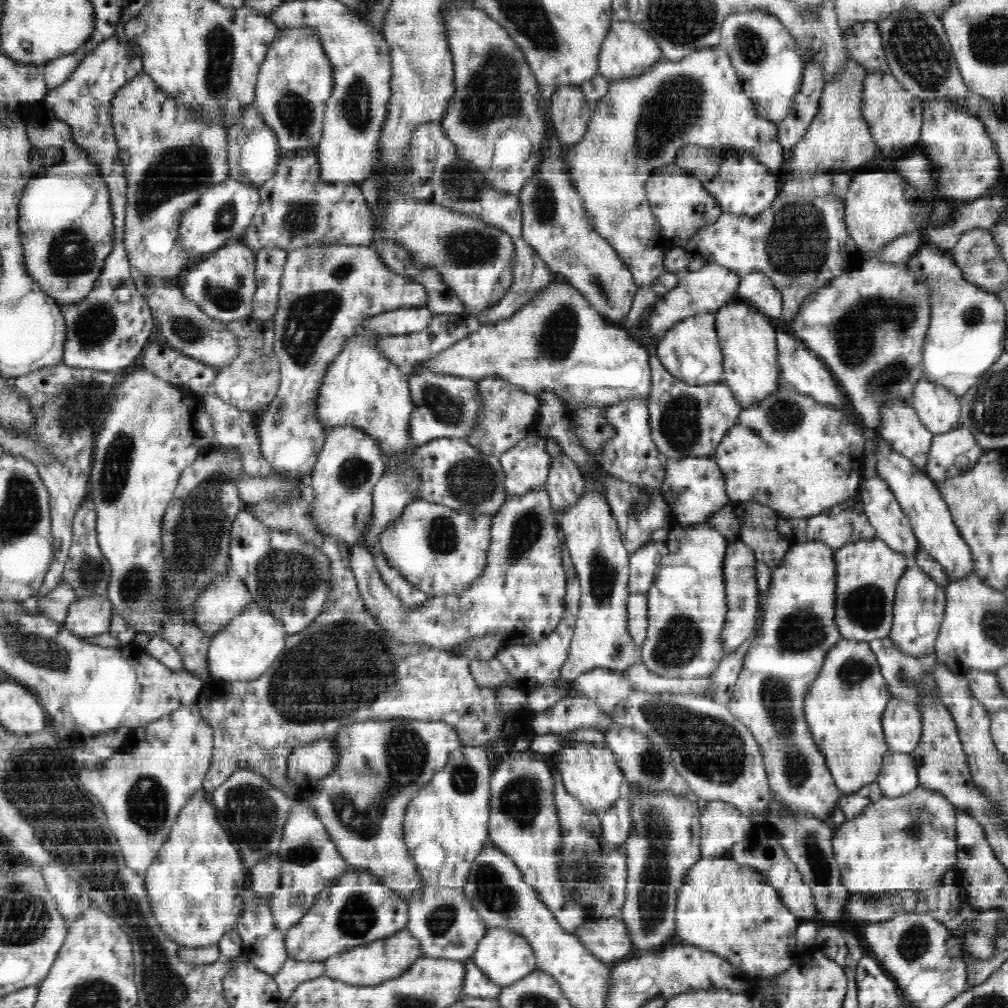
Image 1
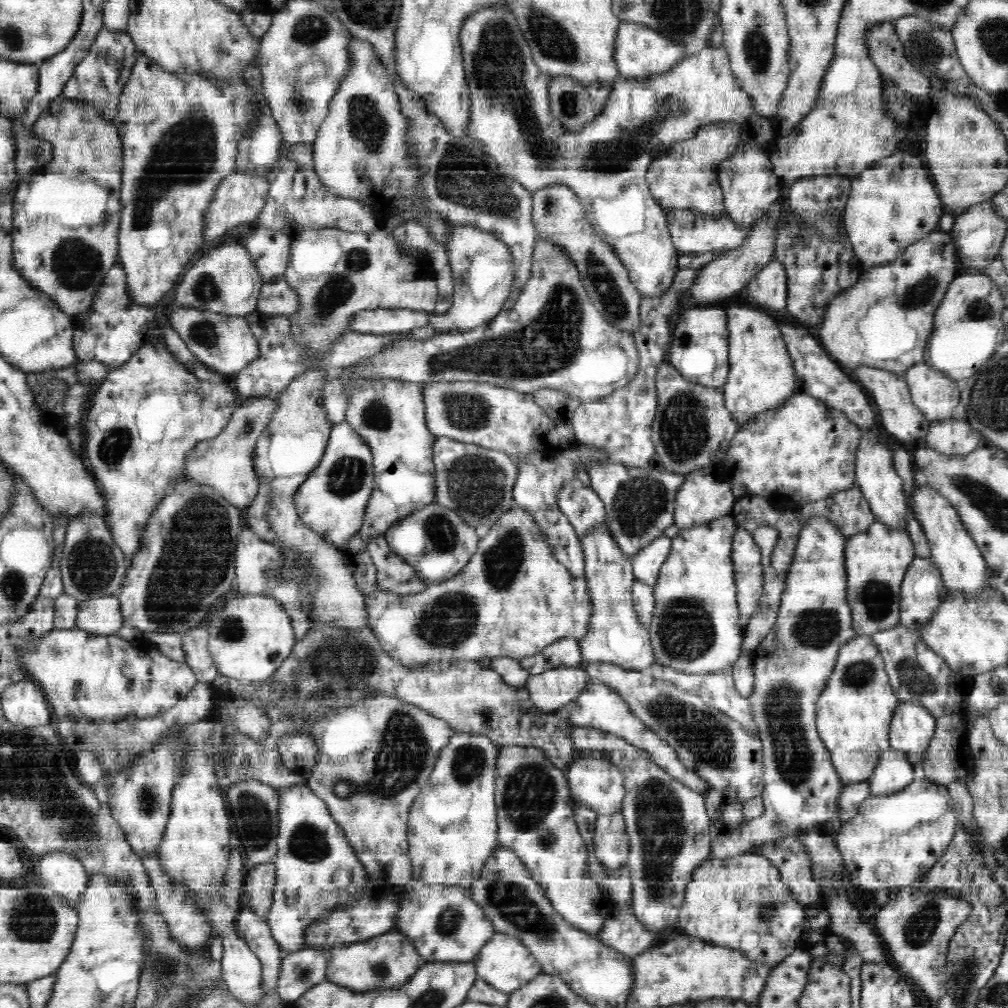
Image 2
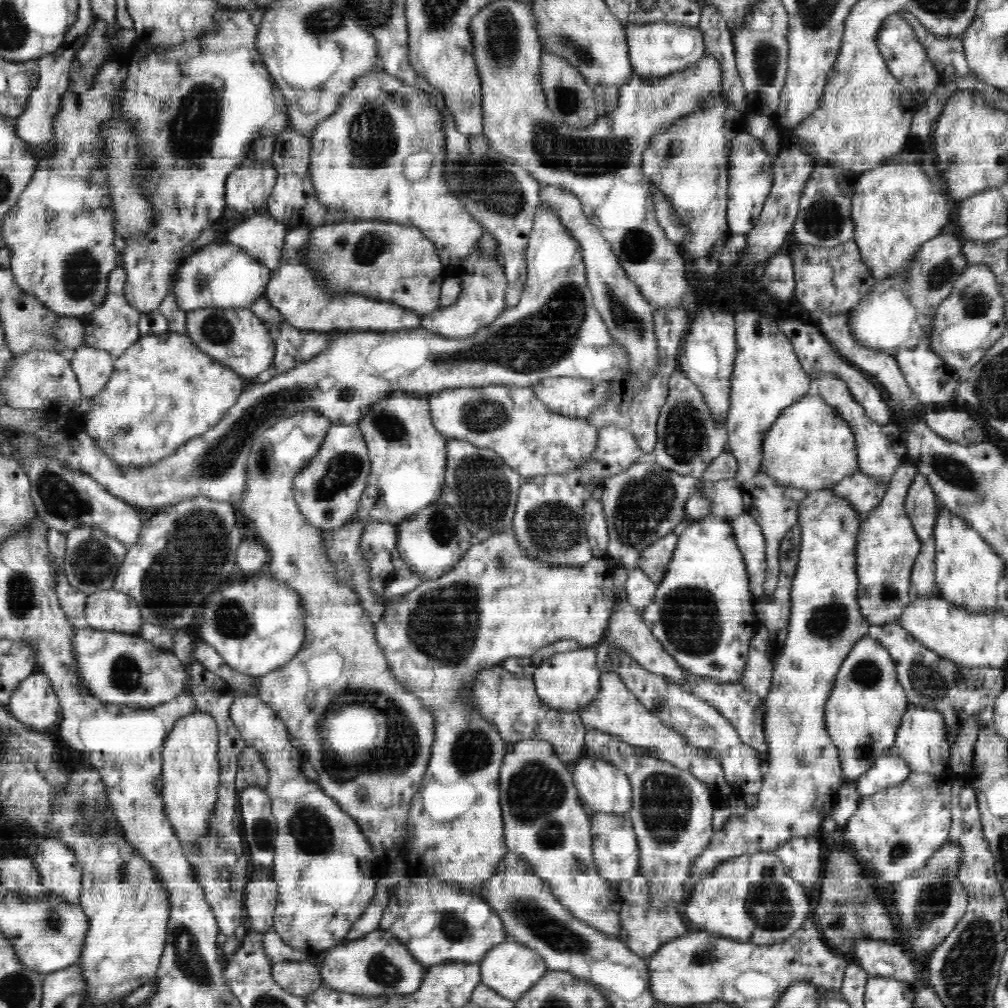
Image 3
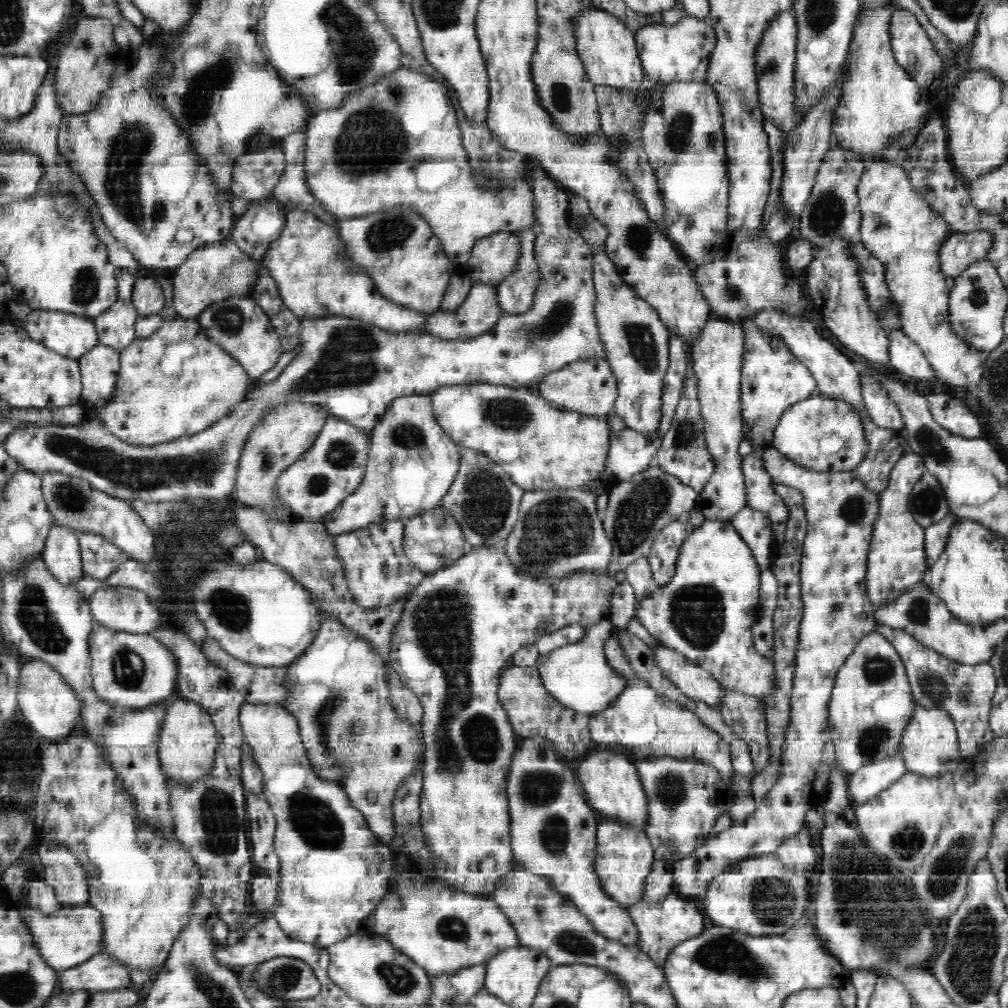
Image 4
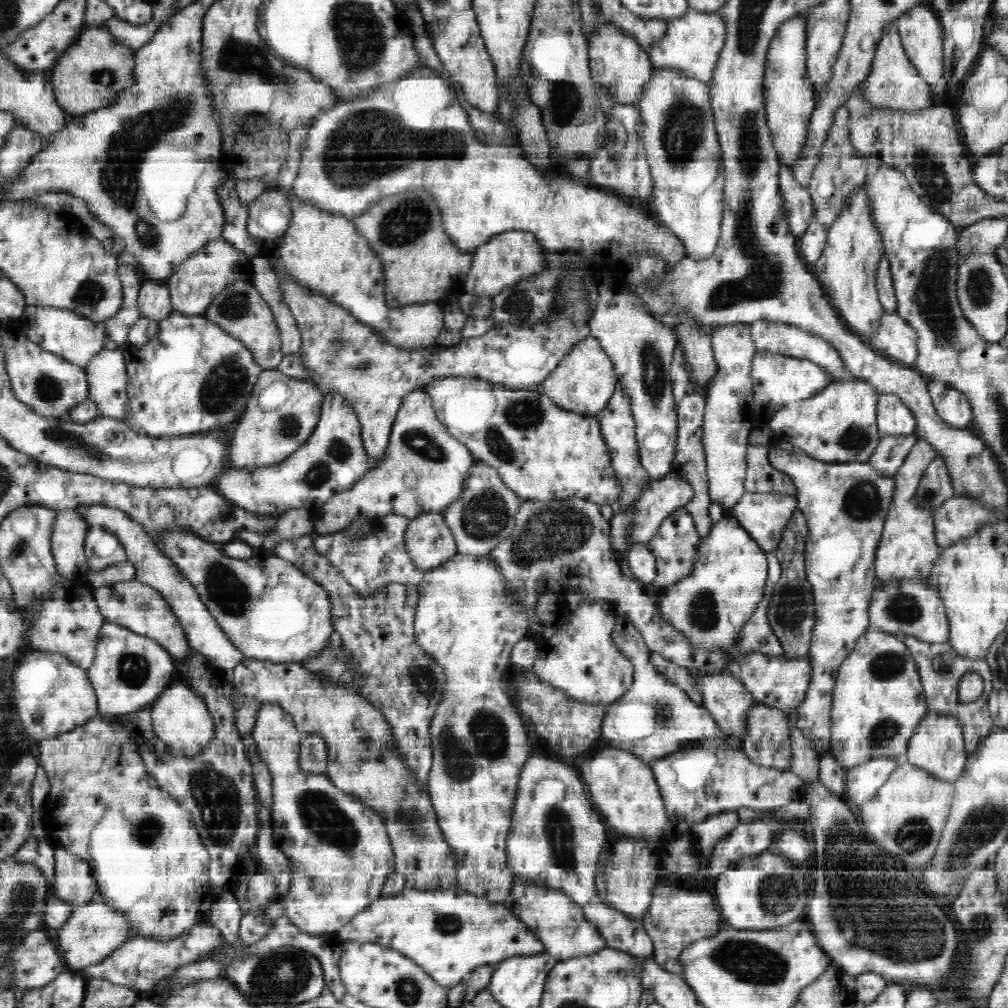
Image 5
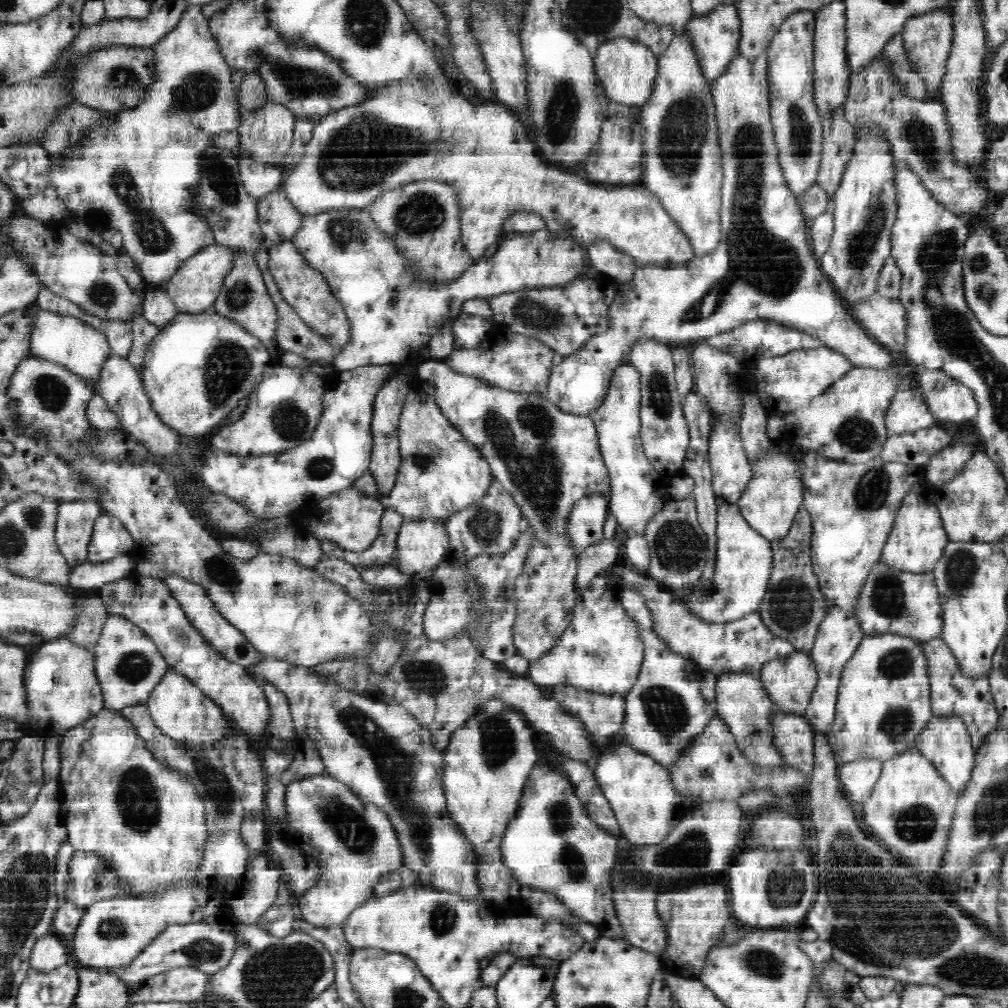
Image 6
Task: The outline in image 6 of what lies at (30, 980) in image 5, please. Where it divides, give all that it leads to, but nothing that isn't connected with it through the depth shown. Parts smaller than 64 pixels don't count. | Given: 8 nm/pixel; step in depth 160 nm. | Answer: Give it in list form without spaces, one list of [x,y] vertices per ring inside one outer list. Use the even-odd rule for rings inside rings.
[[[57,934],[46,935],[36,942],[31,952],[31,968],[50,972],[68,962],[68,948],[60,942]]]

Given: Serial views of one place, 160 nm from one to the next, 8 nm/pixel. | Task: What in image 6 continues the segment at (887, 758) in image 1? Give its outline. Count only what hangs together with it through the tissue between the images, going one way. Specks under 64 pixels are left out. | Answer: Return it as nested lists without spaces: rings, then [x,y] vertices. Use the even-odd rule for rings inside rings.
[[[859,759],[847,764],[840,764],[837,776],[846,798],[850,802],[866,802],[872,795],[882,768],[883,763],[876,759]]]

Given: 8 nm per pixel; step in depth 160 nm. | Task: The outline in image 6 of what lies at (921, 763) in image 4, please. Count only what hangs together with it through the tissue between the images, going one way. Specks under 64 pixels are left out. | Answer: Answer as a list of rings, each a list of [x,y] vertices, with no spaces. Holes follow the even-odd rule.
[[[934,716],[927,722],[927,727],[916,738],[915,747],[928,761],[932,762],[936,771],[952,787],[954,796],[959,797],[967,790],[966,786],[972,777],[975,768],[976,752],[971,744],[968,728],[960,717]]]

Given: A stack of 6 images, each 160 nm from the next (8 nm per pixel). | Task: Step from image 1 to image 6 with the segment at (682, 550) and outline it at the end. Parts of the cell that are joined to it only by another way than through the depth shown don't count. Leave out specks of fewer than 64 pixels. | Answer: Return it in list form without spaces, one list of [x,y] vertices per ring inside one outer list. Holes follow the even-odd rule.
[[[724,502],[717,506],[717,551],[711,584],[704,593],[702,584],[680,599],[702,619],[719,621],[720,624],[738,620],[760,608],[771,580],[774,558],[773,542],[760,535],[741,515],[737,505]],[[796,650],[784,659],[771,660],[758,676],[783,712],[806,712],[817,684],[817,670],[809,653]]]

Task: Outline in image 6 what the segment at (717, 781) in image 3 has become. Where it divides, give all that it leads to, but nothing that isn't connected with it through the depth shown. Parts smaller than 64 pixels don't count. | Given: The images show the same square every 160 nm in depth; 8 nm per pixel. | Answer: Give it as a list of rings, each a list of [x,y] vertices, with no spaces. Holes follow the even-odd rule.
[[[622,587],[620,597],[628,615],[640,625],[644,644],[644,658],[637,681],[623,695],[624,699],[626,699],[626,718],[624,718],[624,727],[622,728],[624,732],[620,732],[620,736],[624,739],[624,744],[629,745],[631,748],[636,748],[636,751],[648,754],[652,759],[658,761],[660,765],[668,768],[674,767],[683,756],[683,752],[692,746],[692,739],[698,734],[704,733],[704,730],[708,727],[709,720],[712,720],[712,716],[716,714],[715,703],[714,701],[708,701],[702,695],[698,679],[702,672],[692,664],[692,660],[684,657],[682,653],[672,651],[670,645],[666,643],[666,639],[662,639],[654,631],[650,607],[648,607],[646,600],[643,600],[642,593],[638,589],[636,589],[636,592],[630,592],[630,590],[624,590]]]

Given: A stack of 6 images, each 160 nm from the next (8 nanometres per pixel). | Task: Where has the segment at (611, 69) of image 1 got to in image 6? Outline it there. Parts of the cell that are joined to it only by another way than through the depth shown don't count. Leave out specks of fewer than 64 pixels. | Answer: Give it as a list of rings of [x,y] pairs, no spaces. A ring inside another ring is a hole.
[[[735,5],[722,6],[712,10],[708,16],[697,18],[694,15],[679,30],[688,31],[690,39],[697,50],[698,63],[702,67],[707,80],[713,81],[722,75],[732,64],[736,54],[739,52],[739,40],[742,38],[742,23],[739,11]]]

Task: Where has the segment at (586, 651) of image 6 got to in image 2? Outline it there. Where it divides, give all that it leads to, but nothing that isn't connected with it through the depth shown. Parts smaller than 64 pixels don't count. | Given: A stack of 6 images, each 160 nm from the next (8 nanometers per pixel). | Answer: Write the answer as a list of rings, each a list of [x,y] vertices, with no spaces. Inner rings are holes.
[[[557,665],[546,672],[538,675],[531,675],[525,682],[524,687],[530,693],[531,701],[535,706],[544,712],[555,711],[566,707],[568,703],[574,702],[590,683],[590,675],[586,666],[581,665]]]

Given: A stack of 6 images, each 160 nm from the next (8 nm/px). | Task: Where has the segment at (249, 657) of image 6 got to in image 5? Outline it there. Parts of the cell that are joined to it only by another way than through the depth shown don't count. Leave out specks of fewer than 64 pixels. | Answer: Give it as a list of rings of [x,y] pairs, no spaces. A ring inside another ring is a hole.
[[[96,503],[80,505],[76,506],[76,510],[82,513],[89,527],[98,526],[109,530],[112,534],[117,534],[127,551],[127,560],[131,561],[134,566],[135,579],[144,584],[152,585],[152,588],[160,591],[164,600],[171,605],[172,612],[178,617],[184,632],[187,633],[187,639],[190,641],[191,647],[198,654],[204,656],[211,663],[214,663],[216,667],[220,667],[222,671],[226,672],[240,664],[240,661],[245,657],[242,651],[236,647],[234,641],[223,631],[215,617],[207,611],[207,605],[203,603],[199,593],[196,592],[195,585],[187,580],[185,575],[180,572],[180,569],[176,567],[174,561],[153,546],[152,539],[145,535],[144,528],[139,522],[132,520],[128,513],[108,505]]]

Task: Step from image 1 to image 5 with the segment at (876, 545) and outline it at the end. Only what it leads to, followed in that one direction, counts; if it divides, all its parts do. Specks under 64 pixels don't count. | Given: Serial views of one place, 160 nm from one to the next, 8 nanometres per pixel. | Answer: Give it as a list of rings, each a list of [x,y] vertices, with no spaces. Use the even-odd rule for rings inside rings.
[[[919,440],[910,449],[902,466],[894,473],[895,492],[875,554],[875,575],[878,579],[906,578],[925,581],[933,569],[935,560],[939,558],[942,548],[935,540],[934,513],[922,507],[915,496],[924,470],[936,456],[931,444]]]

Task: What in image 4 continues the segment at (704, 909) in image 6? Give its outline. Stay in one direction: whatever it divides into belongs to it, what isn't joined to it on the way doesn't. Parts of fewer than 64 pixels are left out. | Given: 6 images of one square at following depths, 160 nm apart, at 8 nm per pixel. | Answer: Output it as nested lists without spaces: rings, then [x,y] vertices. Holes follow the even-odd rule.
[[[666,894],[660,901],[640,900],[640,902],[627,908],[631,919],[639,931],[639,940],[642,940],[640,948],[644,954],[656,961],[660,967],[667,962],[670,952],[678,947],[680,943],[692,937],[698,936],[705,928],[706,918],[702,910],[692,904],[690,900],[684,900],[676,894]]]

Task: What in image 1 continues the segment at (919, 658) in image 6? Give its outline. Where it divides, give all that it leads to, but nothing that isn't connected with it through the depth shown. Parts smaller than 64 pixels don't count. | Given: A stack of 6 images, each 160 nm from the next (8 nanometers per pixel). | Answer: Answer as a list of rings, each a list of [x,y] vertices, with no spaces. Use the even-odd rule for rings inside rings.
[[[842,639],[828,651],[818,678],[811,684],[803,704],[804,716],[811,726],[811,734],[826,758],[836,786],[843,795],[850,795],[876,782],[883,758],[888,752],[883,733],[883,712],[891,700],[891,692],[879,667],[879,661],[868,642]]]

